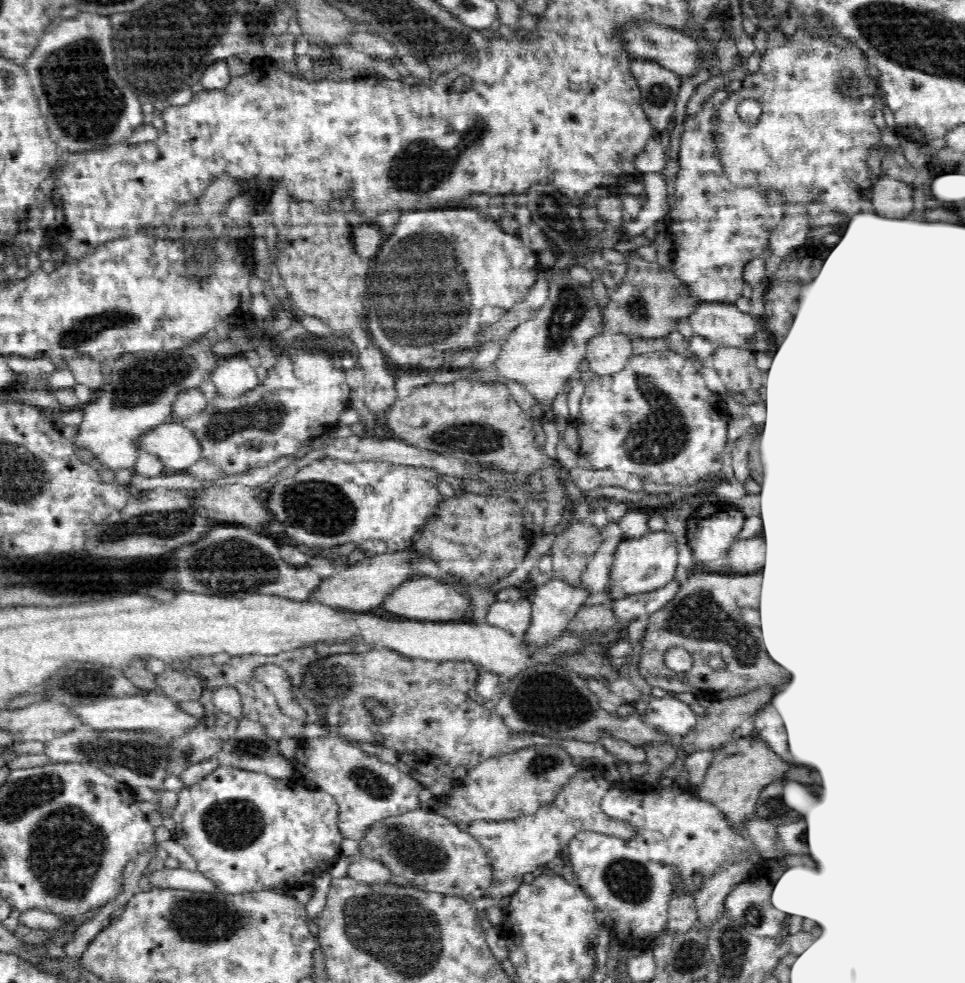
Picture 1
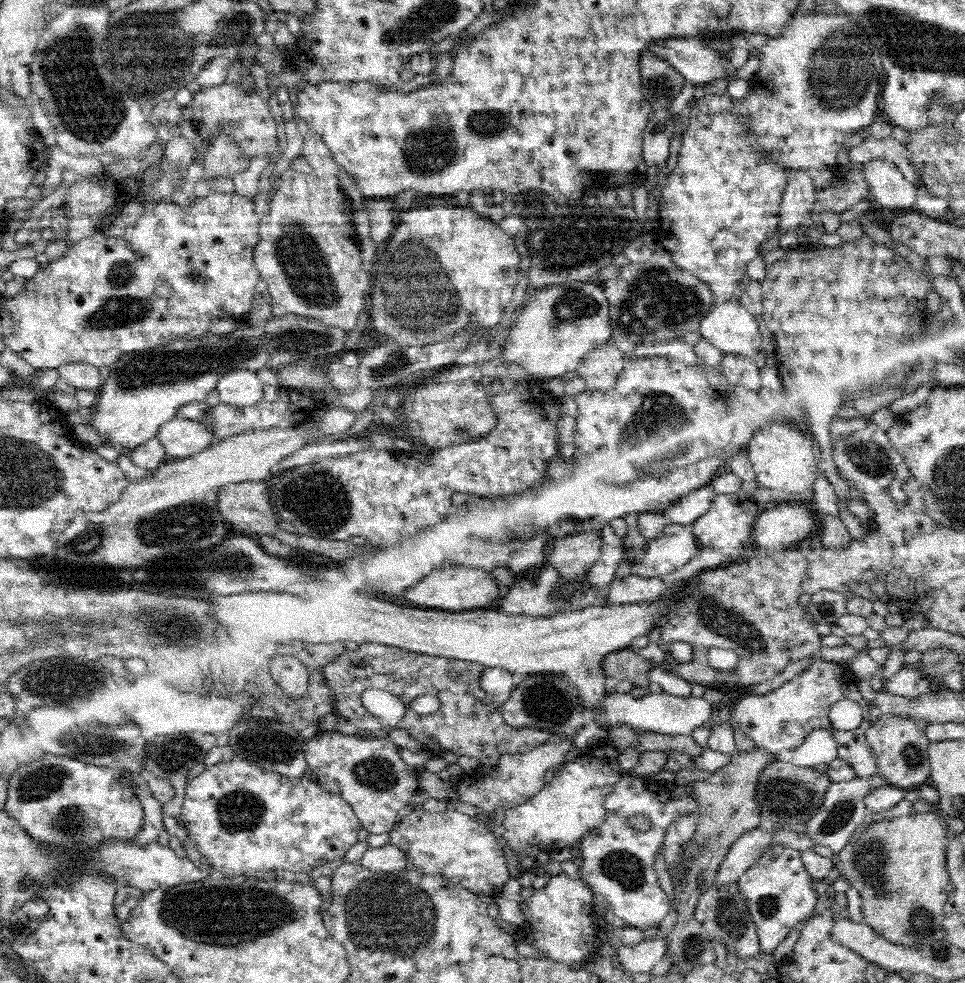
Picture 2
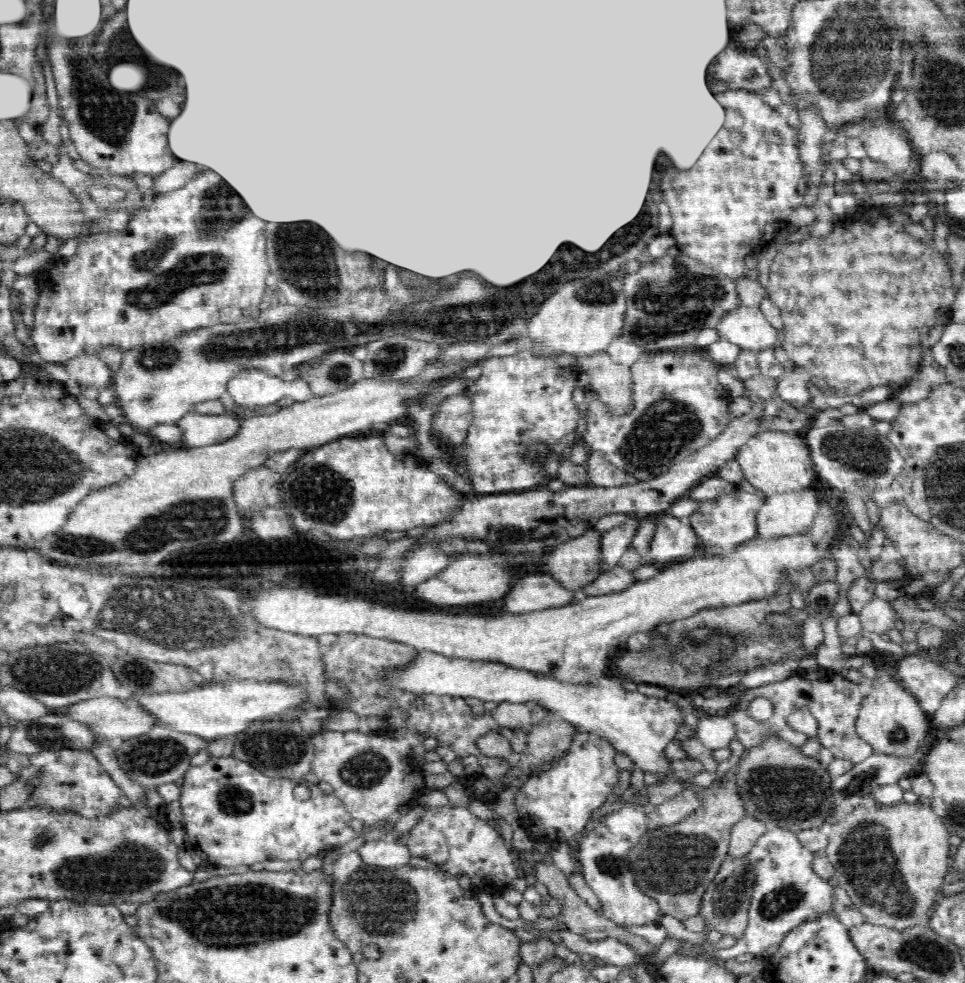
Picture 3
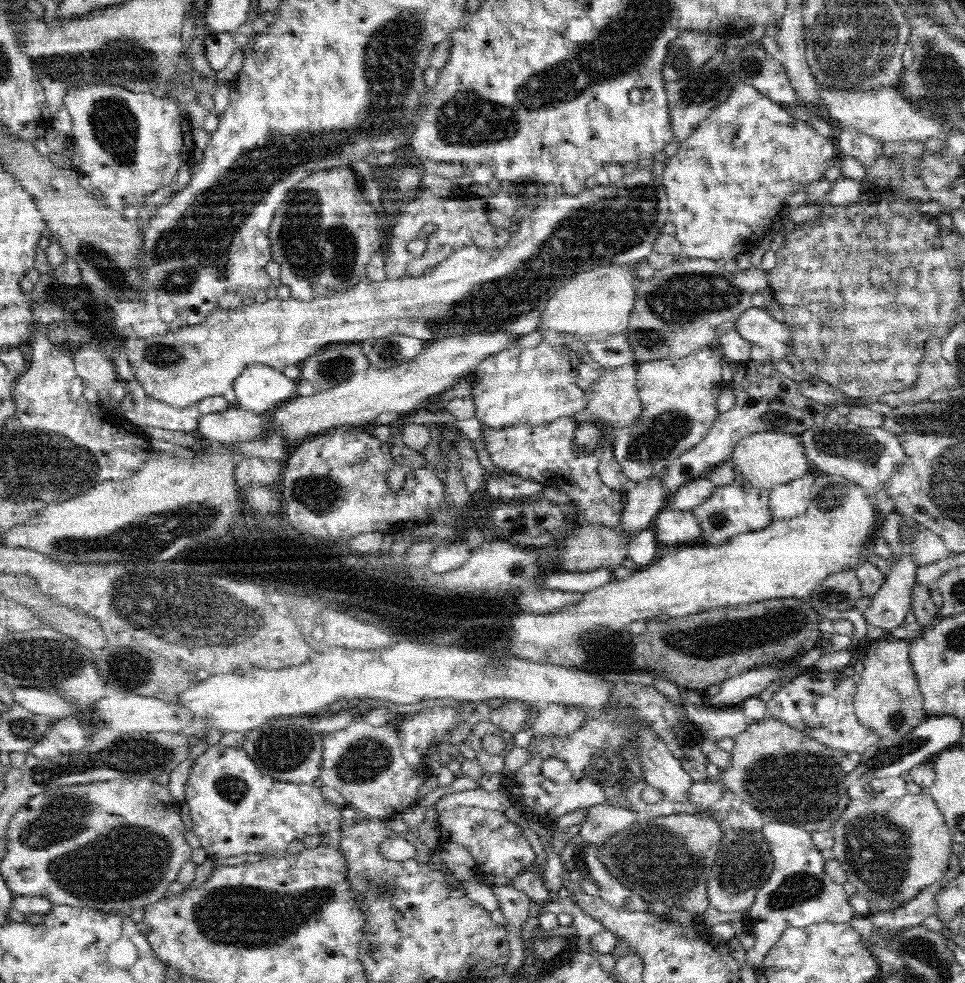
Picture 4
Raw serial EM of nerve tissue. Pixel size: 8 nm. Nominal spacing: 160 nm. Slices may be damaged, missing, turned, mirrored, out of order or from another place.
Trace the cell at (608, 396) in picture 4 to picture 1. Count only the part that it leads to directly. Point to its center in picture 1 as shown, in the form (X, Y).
(607, 354)

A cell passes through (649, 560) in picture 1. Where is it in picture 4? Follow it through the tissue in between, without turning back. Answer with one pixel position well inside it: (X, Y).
(675, 528)

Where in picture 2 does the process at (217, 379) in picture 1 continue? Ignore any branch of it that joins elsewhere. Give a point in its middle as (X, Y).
(239, 388)

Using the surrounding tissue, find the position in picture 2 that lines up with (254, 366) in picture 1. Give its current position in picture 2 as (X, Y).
(248, 369)

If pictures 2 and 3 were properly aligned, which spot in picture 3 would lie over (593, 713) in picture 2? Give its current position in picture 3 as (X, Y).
(587, 716)

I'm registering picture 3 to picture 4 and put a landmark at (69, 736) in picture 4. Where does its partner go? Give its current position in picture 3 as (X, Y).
(69, 736)

